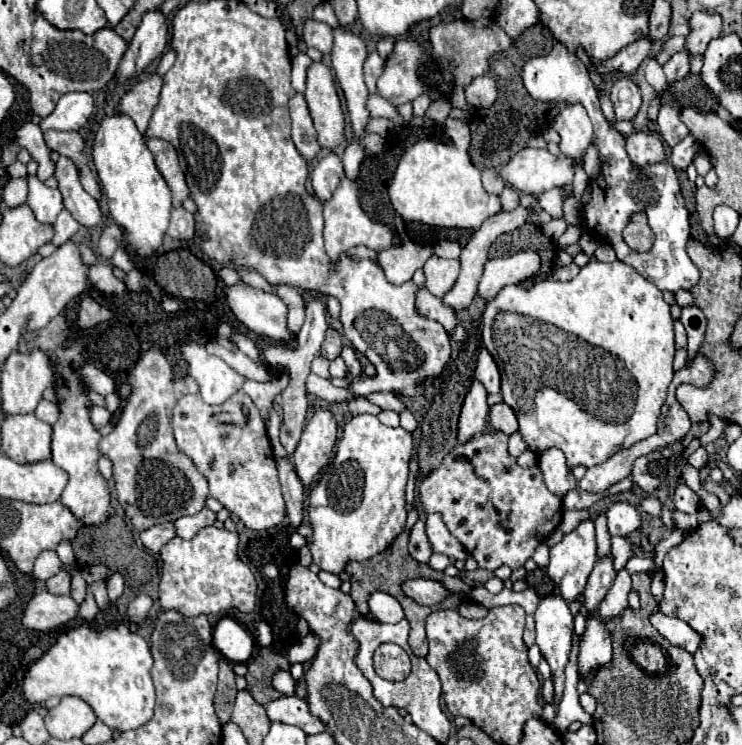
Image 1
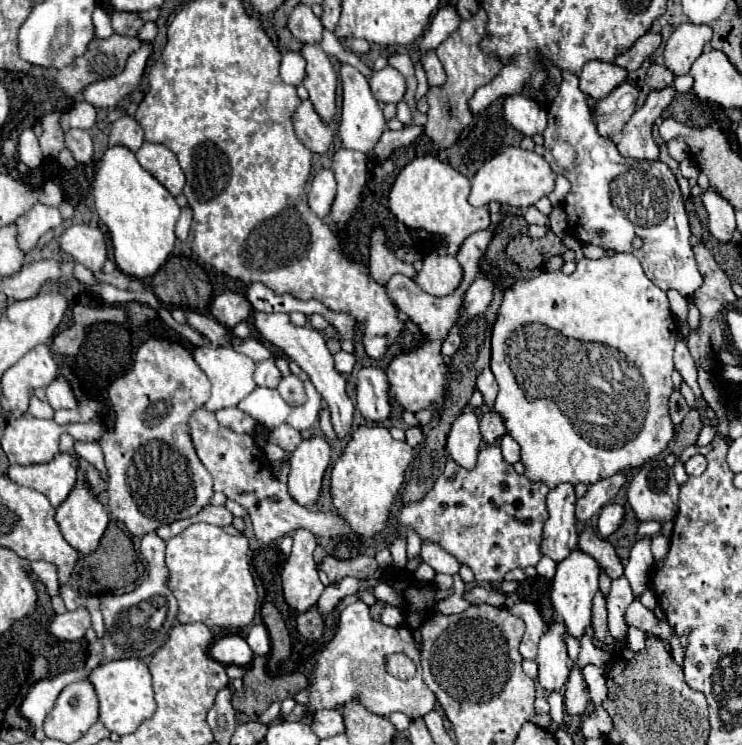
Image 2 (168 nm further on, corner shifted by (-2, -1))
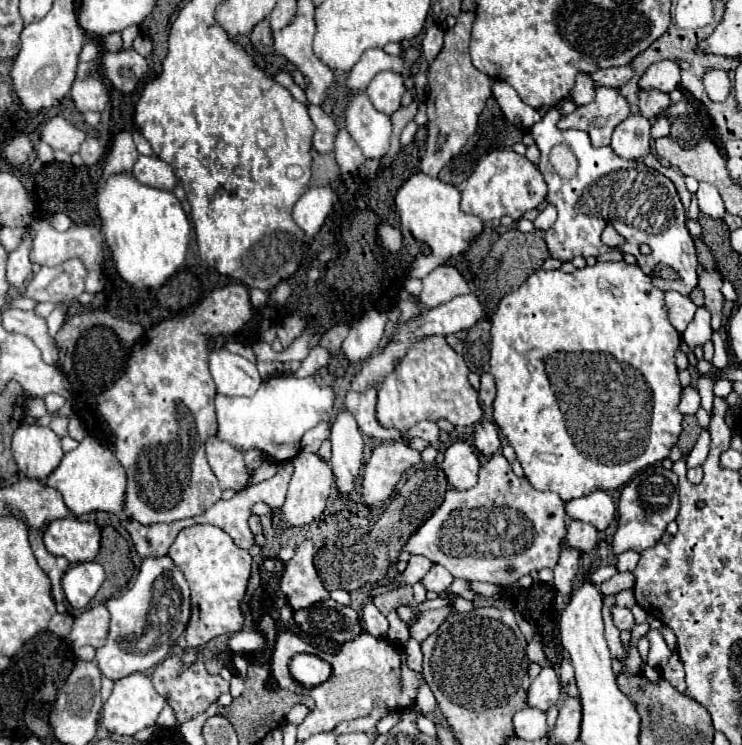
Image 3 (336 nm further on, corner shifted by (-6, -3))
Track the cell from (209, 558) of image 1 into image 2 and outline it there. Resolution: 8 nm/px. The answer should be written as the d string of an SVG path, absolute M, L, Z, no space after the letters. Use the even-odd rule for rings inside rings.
M194 523L180 535L166 541L166 565L170 569L170 589L178 599L180 623L204 623L208 627L244 629L256 613L256 587L250 571L249 542L246 537L228 535L222 527L210 523Z

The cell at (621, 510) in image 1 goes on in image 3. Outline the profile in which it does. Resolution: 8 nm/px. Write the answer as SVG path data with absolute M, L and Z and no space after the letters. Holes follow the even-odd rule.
M594 491L586 497L572 499L566 503L566 515L570 519L578 521L588 521L592 523L598 531L604 531L616 515L616 507L612 499L604 491Z

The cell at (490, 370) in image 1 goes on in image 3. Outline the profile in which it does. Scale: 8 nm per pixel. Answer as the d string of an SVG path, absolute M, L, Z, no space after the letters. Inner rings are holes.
M484 373L484 375L480 377L480 381L482 381L482 387L480 387L480 401L490 407L490 405L494 403L494 397L496 397L496 383L494 383L494 377L492 377L490 373Z

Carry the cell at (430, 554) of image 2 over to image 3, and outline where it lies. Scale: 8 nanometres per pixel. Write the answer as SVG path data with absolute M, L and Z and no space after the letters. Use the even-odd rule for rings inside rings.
M434 563L432 569L430 569L430 571L424 575L424 579L422 579L424 587L426 587L428 591L436 591L436 593L442 593L444 589L448 589L452 581L454 581L452 573L450 573L448 569L444 569L442 565L438 565L438 563Z

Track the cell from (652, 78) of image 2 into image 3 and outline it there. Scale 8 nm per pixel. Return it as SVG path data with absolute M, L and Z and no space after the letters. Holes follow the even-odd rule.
M650 89L640 91L640 113L648 119L660 115L670 105L672 105L672 101L670 101L668 93L658 93L658 91L650 91Z

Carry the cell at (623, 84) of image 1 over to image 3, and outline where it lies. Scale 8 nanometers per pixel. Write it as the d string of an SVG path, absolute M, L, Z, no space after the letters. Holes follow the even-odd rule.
M598 87L592 103L578 107L574 113L564 115L558 121L558 129L584 129L588 131L592 145L610 145L612 133L618 123L630 115L630 103L620 93L620 89Z

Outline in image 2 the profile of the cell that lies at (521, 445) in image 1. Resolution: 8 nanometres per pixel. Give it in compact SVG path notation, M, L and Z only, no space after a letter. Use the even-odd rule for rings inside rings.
M510 435L502 437L500 449L502 449L504 461L508 461L510 465L514 465L514 463L520 461L520 447L518 447L518 443L514 443L514 439L510 439Z

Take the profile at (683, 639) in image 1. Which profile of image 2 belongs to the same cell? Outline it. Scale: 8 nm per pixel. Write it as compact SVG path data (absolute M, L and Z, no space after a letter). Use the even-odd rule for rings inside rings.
M634 599L628 609L626 609L626 625L628 627L638 627L642 631L652 631L656 633L658 637L664 637L672 643L674 651L672 651L672 657L678 665L682 665L682 639L678 639L678 635L674 635L674 631L670 631L670 625L666 621L658 621L656 615L652 611L648 611L638 599Z

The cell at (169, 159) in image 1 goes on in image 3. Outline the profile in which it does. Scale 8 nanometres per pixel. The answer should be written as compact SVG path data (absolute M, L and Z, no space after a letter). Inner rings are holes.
M140 155L132 173L140 183L164 191L174 191L174 187L180 183L174 167L154 155Z

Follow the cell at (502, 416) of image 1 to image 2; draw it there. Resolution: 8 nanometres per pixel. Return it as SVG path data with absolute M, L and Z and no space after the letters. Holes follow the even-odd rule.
M488 411L480 417L480 435L484 439L484 443L496 443L502 435L506 433L504 429L504 423L502 423L502 417L494 411Z

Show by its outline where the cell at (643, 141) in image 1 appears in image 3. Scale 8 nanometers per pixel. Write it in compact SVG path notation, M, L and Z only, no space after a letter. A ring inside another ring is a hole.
M634 113L614 129L610 147L622 159L642 161L644 155L650 153L650 127L652 121L648 117Z

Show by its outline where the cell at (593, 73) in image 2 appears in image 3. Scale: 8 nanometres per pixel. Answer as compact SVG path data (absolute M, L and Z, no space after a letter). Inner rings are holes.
M578 73L576 85L570 93L570 101L574 101L576 105L586 105L594 99L594 93L596 93L596 85L594 85L592 77L588 73Z

